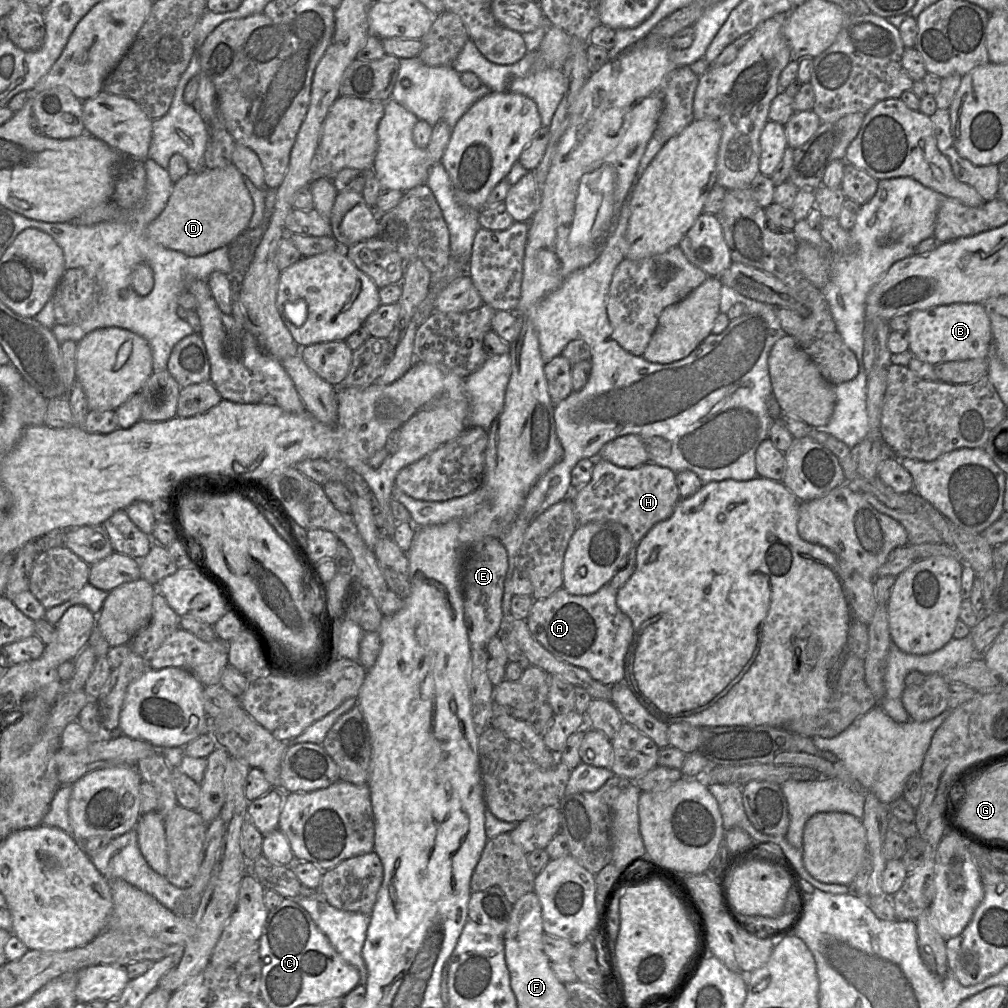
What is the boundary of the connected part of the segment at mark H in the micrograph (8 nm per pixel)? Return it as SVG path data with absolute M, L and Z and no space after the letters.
M596 458L590 481L571 494L579 525L614 521L624 525L637 545L657 523L669 518L681 497L676 474L667 467L645 463L634 468L620 467Z

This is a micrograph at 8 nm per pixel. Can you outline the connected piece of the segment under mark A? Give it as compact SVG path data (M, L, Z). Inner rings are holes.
M608 583L591 595L572 595L563 587L551 596L534 600L526 624L535 640L558 660L586 670L603 685L613 686L624 680L624 660L633 640L631 619L616 604L617 591Z

